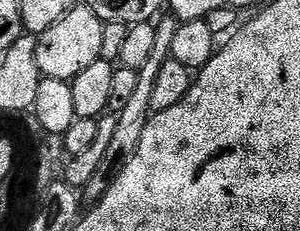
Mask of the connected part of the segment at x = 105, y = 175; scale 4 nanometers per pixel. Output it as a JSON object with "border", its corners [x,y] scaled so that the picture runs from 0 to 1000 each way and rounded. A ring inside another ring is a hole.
{"border":[[[553,78],[527,87],[517,121],[523,177],[510,190],[510,234],[497,242],[497,264],[483,264],[483,281],[463,307],[457,385],[443,398],[443,424],[423,442],[417,472],[403,472],[390,489],[390,563],[380,567],[373,606],[363,610],[363,645],[350,662],[350,684],[337,697],[323,749],[310,749],[310,784],[297,784],[297,801],[283,814],[283,844],[293,866],[323,870],[350,840],[370,788],[403,749],[403,732],[417,714],[430,714],[430,697],[443,697],[443,662],[457,662],[457,628],[470,628],[470,576],[483,576],[483,541],[503,519],[510,494],[503,472],[510,364],[523,351],[537,281],[550,281],[550,264],[570,251],[577,160],[587,156],[600,108],[593,82]]]}

